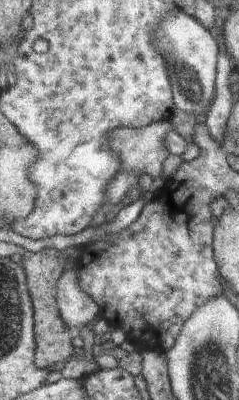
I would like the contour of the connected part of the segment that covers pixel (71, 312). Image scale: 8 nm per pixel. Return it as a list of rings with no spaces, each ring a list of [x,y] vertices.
[[[76,267],[72,271],[64,271],[58,279],[56,303],[64,325],[73,338],[80,333],[80,328],[98,317],[96,302],[80,289],[77,282]]]

